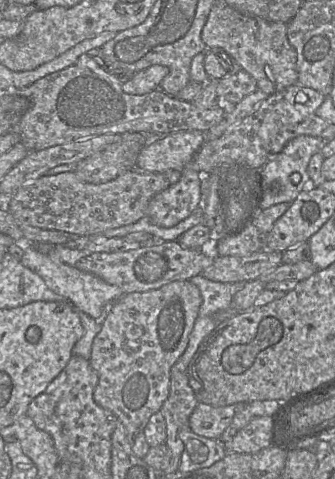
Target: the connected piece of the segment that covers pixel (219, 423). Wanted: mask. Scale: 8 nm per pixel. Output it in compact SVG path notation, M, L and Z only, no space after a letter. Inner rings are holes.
M198 403L188 420L190 429L197 435L220 439L223 432L231 424L236 412L243 409L247 403L236 403L216 407Z

